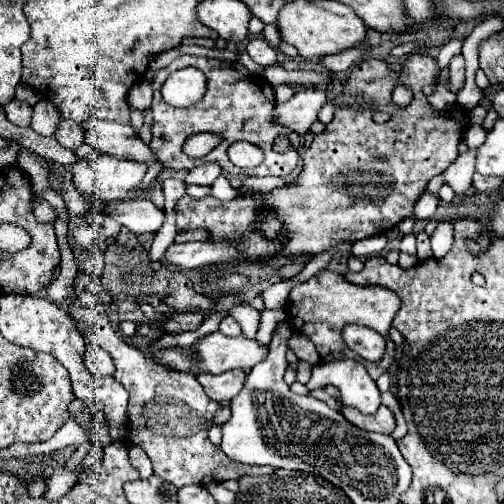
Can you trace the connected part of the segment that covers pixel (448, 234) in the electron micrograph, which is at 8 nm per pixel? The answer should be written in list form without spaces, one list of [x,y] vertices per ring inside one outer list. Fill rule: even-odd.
[[[439,222],[431,236],[431,248],[436,259],[443,258],[452,247],[454,240],[453,224],[451,222]]]

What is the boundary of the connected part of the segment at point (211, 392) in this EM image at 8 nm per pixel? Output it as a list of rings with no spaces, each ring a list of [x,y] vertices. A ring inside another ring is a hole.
[[[227,370],[223,374],[209,374],[209,372],[197,374],[197,380],[203,386],[205,394],[215,402],[235,398],[243,390],[245,378],[247,374],[243,370]]]

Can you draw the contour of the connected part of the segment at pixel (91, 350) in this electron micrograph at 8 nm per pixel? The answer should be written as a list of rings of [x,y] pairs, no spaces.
[[[87,346],[85,366],[89,368],[89,372],[93,372],[97,376],[111,376],[115,370],[113,362],[111,362],[111,354],[107,354],[107,350],[103,350],[99,346]]]

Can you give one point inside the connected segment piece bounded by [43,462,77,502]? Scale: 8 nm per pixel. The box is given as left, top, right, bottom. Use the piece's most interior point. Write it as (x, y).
(60, 482)

